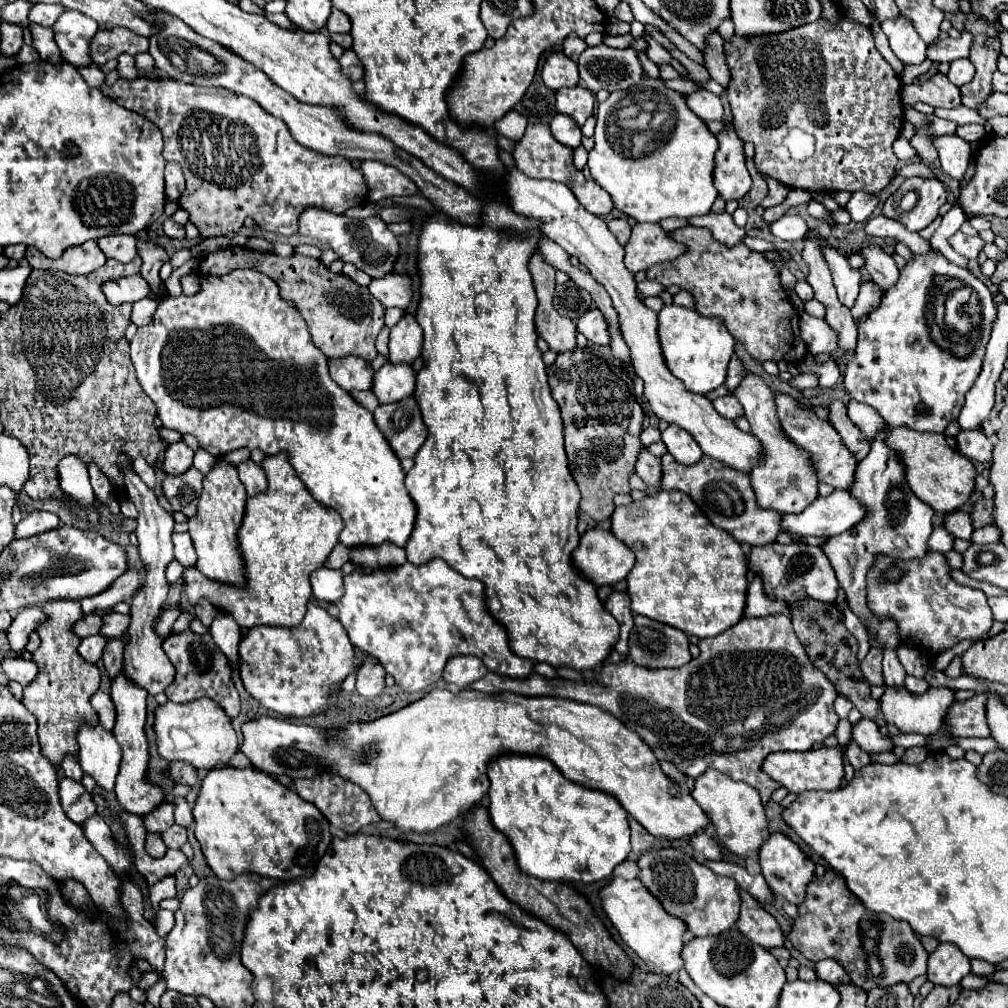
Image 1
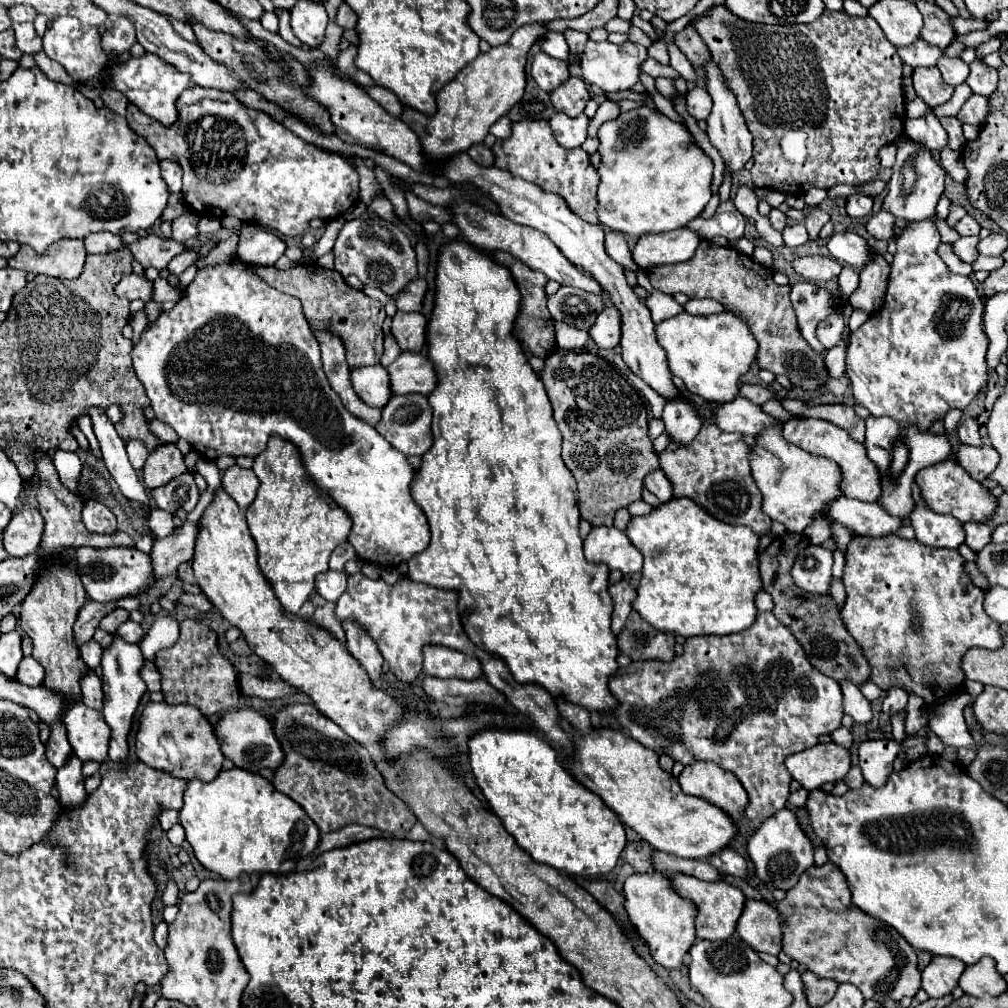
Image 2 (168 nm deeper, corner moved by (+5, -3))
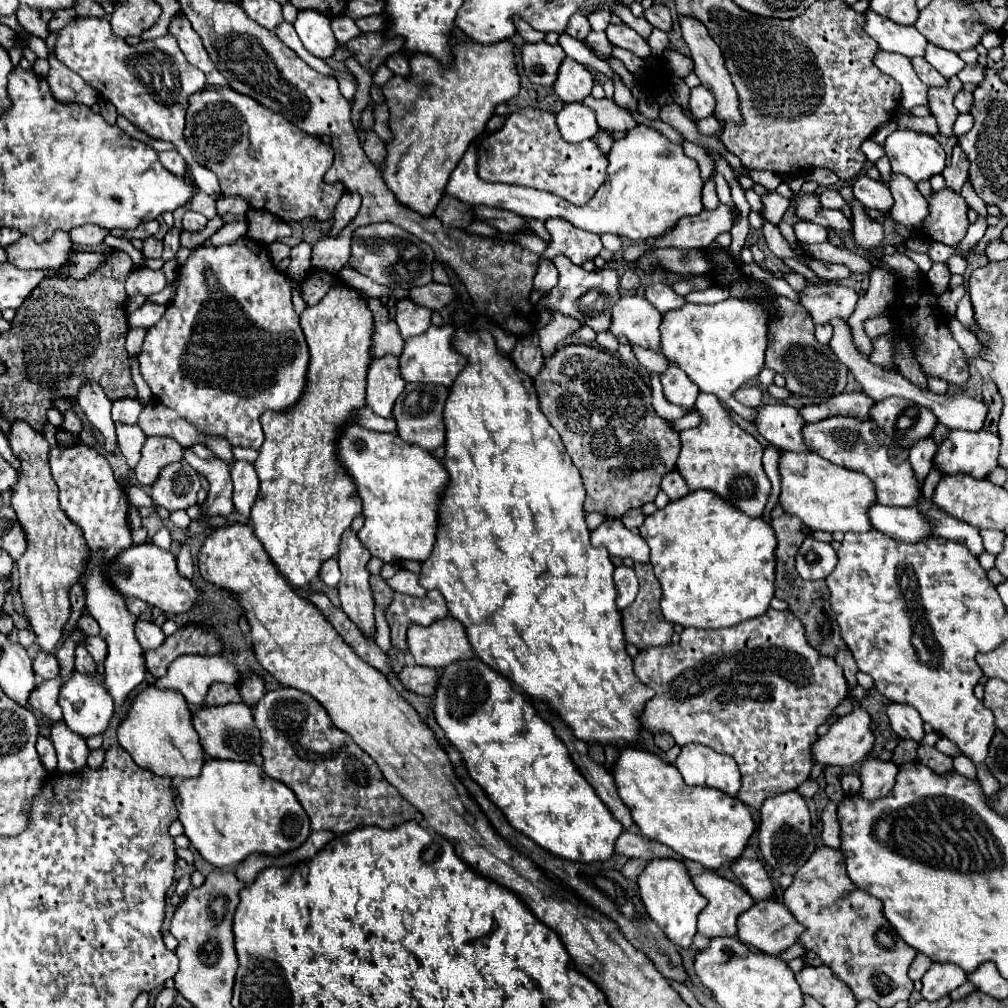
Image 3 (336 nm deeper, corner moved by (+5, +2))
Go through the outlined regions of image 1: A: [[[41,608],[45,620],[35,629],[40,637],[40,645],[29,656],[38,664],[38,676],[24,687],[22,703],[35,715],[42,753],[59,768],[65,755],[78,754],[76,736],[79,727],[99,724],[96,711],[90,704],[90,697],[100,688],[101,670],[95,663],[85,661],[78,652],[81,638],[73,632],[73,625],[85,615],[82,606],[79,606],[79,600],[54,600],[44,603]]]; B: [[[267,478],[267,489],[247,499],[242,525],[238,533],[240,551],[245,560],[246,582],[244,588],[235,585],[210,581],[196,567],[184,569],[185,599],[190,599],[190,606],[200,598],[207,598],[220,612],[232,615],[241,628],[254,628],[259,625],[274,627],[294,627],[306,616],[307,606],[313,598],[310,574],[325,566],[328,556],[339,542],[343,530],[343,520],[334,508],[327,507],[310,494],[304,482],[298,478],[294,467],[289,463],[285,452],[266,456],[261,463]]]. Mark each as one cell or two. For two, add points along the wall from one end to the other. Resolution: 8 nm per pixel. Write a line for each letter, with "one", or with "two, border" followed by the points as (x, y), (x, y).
A: one
B: one

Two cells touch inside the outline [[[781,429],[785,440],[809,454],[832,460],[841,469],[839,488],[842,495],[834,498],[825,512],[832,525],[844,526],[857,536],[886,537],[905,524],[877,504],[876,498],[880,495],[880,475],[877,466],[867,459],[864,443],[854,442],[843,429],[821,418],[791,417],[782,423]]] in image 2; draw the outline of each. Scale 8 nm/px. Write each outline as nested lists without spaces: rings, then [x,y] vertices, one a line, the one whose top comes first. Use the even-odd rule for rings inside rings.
[[[791,417],[782,423],[782,433],[788,442],[799,446],[809,454],[822,456],[841,469],[839,488],[842,495],[862,502],[875,502],[880,495],[880,475],[877,466],[867,459],[864,443],[854,442],[843,429],[821,418]]]
[[[844,495],[838,496],[830,502],[825,516],[832,525],[844,526],[857,536],[886,537],[905,524],[900,518],[895,518],[887,513],[876,501],[862,502],[862,500],[857,501]]]

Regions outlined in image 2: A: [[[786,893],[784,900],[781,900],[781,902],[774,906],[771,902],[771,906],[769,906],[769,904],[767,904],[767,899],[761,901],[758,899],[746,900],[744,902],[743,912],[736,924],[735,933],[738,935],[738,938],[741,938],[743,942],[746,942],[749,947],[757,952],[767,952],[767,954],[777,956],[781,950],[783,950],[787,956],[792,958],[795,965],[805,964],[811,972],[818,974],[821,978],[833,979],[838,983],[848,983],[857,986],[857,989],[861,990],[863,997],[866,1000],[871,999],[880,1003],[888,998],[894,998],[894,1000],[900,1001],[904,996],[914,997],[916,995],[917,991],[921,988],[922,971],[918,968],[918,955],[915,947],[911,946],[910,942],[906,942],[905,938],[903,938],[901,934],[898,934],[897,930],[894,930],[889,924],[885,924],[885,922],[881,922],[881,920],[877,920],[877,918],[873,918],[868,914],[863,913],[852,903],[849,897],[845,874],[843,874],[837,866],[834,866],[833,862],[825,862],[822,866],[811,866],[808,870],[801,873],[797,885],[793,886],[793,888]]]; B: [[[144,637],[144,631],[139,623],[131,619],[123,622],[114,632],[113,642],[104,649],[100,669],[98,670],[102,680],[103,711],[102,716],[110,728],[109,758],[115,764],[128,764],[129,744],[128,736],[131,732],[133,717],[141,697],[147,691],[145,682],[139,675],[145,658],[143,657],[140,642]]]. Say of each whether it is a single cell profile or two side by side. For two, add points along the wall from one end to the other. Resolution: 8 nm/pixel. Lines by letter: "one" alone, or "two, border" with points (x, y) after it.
A: two, border (774, 905), (781, 918), (782, 949)
B: two, border (114, 635), (116, 634), (125, 641), (139, 643)

